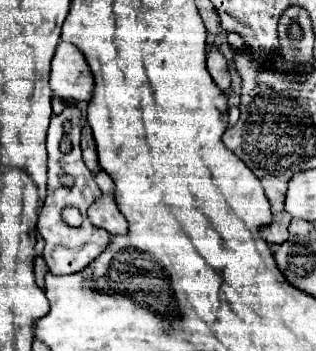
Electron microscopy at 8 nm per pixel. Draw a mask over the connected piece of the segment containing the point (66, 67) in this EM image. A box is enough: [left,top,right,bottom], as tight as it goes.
[50,41,94,101]

